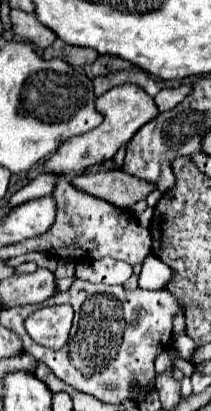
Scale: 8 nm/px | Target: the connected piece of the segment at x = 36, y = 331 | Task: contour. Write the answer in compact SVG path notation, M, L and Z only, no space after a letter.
M69 303L43 307L25 321L29 335L43 347L63 349L73 325L73 307Z

